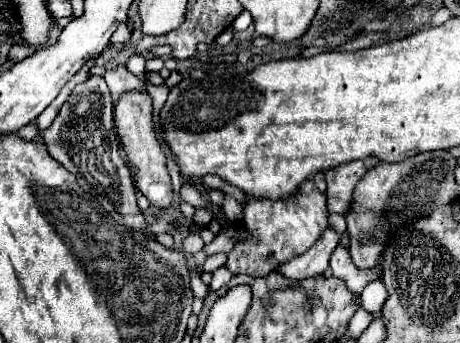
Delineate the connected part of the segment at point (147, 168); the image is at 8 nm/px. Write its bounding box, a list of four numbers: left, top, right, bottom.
[115,90,173,210]

